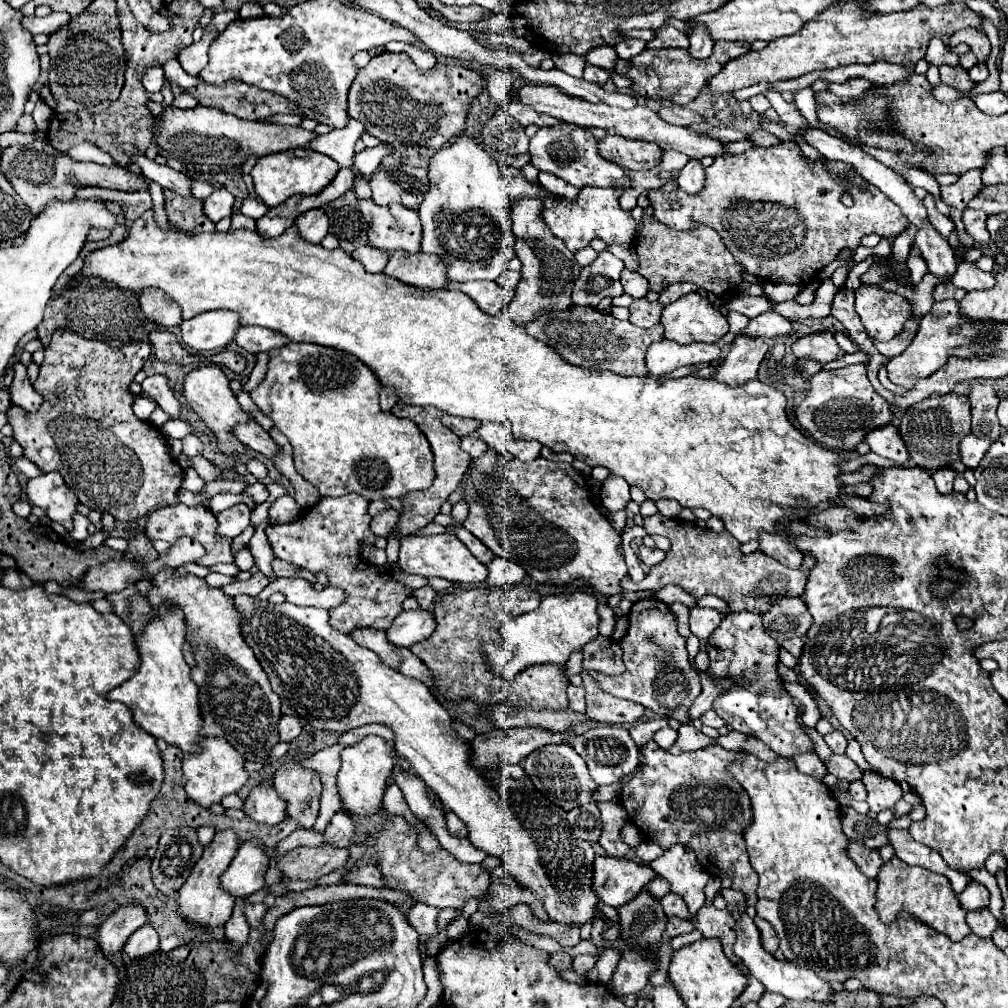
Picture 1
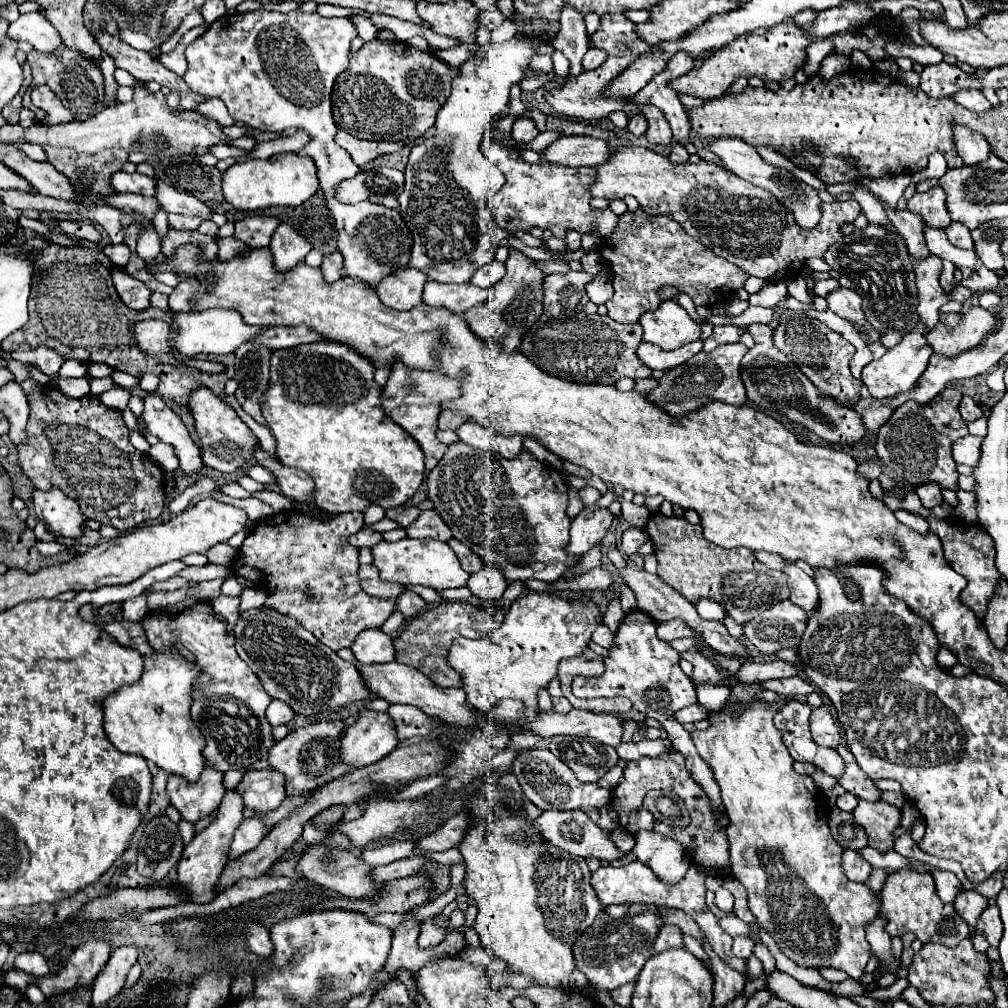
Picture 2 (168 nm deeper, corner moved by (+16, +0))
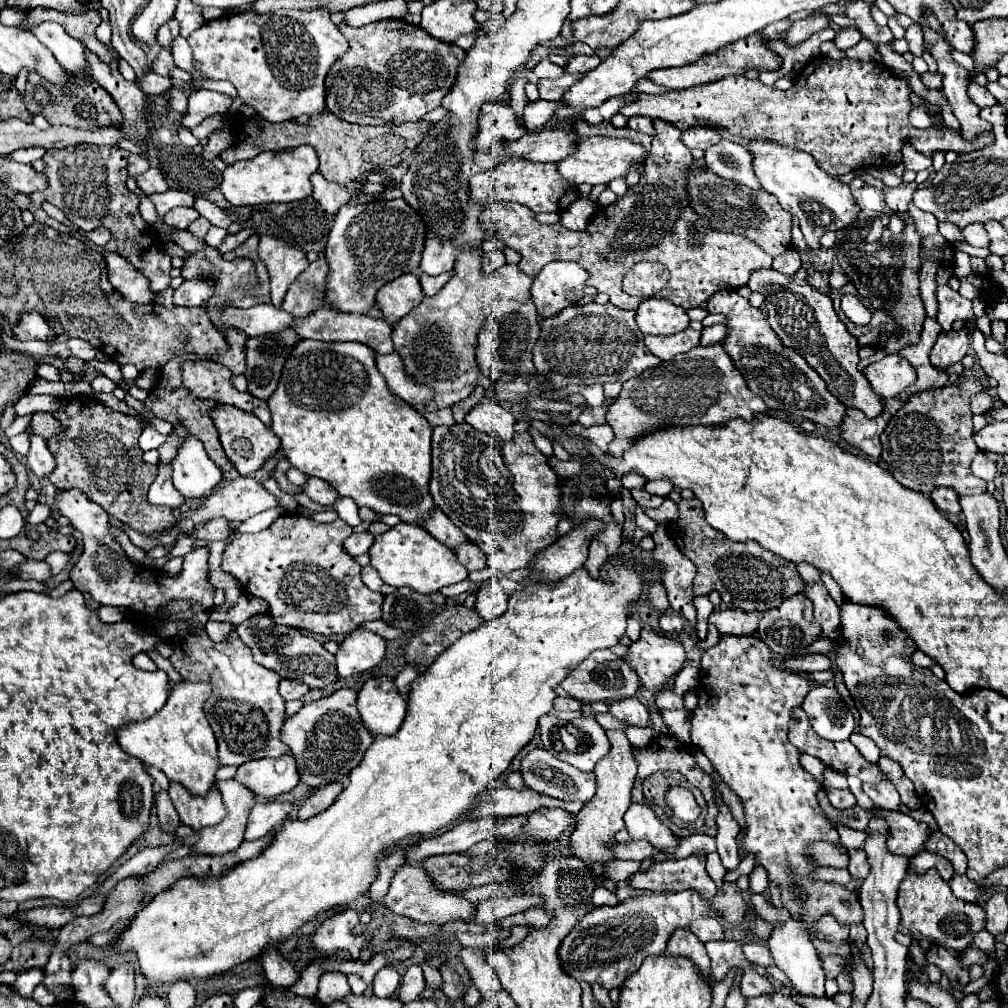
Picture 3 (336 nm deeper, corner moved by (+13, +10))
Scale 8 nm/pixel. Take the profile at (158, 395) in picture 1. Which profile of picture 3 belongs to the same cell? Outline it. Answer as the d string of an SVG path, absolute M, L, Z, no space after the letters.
M177 422L173 430L173 434L179 438L179 448L171 462L175 488L185 498L199 498L209 494L223 478L221 470L209 458L203 442L181 422Z

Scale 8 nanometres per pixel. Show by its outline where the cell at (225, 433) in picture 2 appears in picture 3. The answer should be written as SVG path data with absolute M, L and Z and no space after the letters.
M219 404L215 406L215 410L211 410L211 420L215 422L215 428L219 432L219 440L225 450L225 456L229 458L229 462L237 468L241 476L249 476L255 470L259 470L261 464L279 448L279 438L271 432L271 428L267 428L251 412L243 412L229 404Z

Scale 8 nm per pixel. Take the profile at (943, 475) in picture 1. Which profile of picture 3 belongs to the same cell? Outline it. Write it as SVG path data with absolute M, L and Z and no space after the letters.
M935 488L929 496L933 500L933 504L945 512L951 512L951 514L959 514L959 498L957 498L957 492L951 490L951 488Z

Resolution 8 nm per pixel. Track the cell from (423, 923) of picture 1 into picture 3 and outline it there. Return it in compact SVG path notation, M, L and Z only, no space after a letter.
M411 964L403 976L401 988L399 988L399 1000L401 1002L413 1002L419 998L419 994L425 988L425 978L423 978L423 970L419 964Z

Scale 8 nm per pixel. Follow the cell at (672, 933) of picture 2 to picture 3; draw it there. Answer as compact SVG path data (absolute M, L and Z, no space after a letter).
M677 928L669 942L667 942L667 954L675 956L687 956L695 962L695 966L707 976L709 974L709 958L705 952L705 946L697 940L697 936L689 928Z

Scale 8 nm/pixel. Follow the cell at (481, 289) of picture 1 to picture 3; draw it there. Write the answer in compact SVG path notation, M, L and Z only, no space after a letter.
M445 272L441 276L427 276L427 274L419 274L421 278L421 286L423 286L423 292L425 296L435 296L449 280L451 280L453 272Z

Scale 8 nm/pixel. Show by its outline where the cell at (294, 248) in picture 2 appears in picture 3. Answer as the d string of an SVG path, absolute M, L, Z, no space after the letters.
M263 234L259 240L259 258L267 266L271 276L271 302L281 306L285 292L293 284L293 280L309 266L303 250L283 238Z

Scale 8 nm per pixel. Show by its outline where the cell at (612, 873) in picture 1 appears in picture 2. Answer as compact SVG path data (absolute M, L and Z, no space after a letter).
M630 862L626 866L614 868L614 866L602 866L598 872L592 874L592 886L602 902L602 906L610 906L610 904L626 904L626 902L636 902L636 904L646 904L646 906L656 906L656 908L678 908L684 910L688 916L692 916L696 920L696 924L702 928L702 932L708 936L712 950L724 960L724 964L728 964L730 968L734 968L736 972L740 972L746 982L750 982L750 974L748 974L748 964L744 958L736 958L732 954L732 936L726 934L720 926L718 926L718 918L708 910L704 894L706 894L706 870L700 868L700 864L690 864L684 880L680 880L680 884L664 884L662 880L658 880L658 876L644 866L642 862Z

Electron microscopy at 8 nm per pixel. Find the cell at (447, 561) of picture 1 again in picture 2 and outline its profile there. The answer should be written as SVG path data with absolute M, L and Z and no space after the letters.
M404 538L398 542L382 540L372 548L372 556L374 556L372 564L378 568L380 578L384 582L398 582L402 586L420 584L440 592L446 588L462 588L470 578L470 574L462 570L454 550L446 542L438 540L412 540L412 538Z

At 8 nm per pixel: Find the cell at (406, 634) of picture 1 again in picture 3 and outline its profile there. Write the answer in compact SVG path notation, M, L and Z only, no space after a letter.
M365 628L351 632L339 644L339 652L335 654L339 676L349 678L353 674L375 668L383 660L385 650L387 650L387 642L379 634Z

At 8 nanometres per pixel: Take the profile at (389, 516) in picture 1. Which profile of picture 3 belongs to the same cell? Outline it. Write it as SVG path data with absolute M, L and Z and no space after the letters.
M365 530L365 532L353 532L353 534L345 540L343 546L345 546L345 550L347 550L351 556L359 556L359 554L363 554L363 552L369 552L373 540L375 540L375 536L373 536L371 532L367 534L367 530Z

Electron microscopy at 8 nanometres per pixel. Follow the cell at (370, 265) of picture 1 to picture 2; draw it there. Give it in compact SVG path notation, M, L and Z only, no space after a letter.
M332 252L332 254L324 256L320 268L322 268L322 274L324 274L324 280L326 280L326 282L336 282L336 280L340 280L340 278L342 278L342 276L340 276L342 256L338 256L338 252Z

